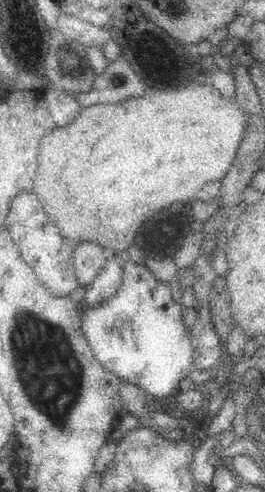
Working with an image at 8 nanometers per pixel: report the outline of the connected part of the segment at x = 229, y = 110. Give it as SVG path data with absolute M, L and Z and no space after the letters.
M156 92L152 98L132 97L114 104L95 104L90 107L82 107L76 115L76 120L62 127L53 128L48 136L41 137L40 154L37 154L38 174L40 178L36 180L36 196L42 202L42 208L46 210L48 218L56 222L58 232L72 244L76 246L82 240L94 238L94 242L102 245L107 251L122 254L132 243L137 235L137 230L141 224L153 214L158 213L160 208L170 205L188 206L196 200L199 191L210 182L218 182L228 174L232 168L232 162L236 158L240 142L244 140L246 134L246 124L248 124L248 113L240 108L236 99L224 99L220 92Z

